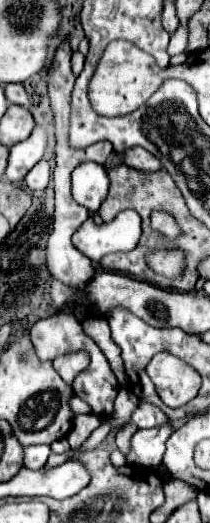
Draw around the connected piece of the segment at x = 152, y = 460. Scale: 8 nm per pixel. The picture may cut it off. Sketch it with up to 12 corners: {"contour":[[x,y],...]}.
{"contour":[[175,426],[137,430],[127,462],[157,470]]}

